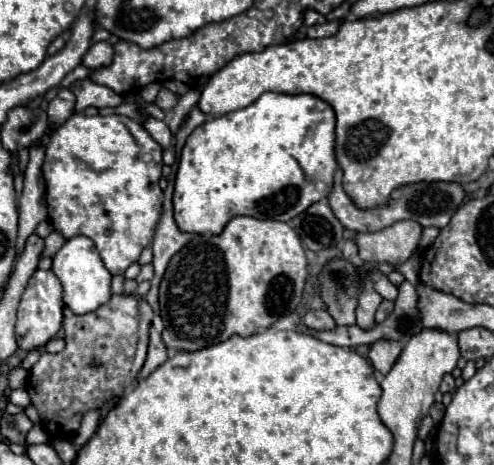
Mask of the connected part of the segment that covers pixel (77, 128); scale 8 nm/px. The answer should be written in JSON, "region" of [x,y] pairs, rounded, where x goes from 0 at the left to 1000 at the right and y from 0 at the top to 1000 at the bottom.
{"region":[[[152,241],[128,271],[119,271],[103,288],[87,348],[99,477],[107,482],[111,499],[128,503],[132,516],[160,503],[184,512],[204,546],[213,576],[225,589],[253,589],[253,581],[281,559],[285,538],[306,525],[314,486],[326,465],[326,327],[330,318],[289,280],[277,258],[241,245],[172,249],[164,241]]]}

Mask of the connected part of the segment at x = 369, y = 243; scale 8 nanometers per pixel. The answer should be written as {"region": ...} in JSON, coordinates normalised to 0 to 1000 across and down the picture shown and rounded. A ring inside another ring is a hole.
{"region":[[[812,473],[767,499],[723,503],[727,555],[747,568],[812,568],[844,538],[852,499],[856,486],[848,486],[848,477]]]}

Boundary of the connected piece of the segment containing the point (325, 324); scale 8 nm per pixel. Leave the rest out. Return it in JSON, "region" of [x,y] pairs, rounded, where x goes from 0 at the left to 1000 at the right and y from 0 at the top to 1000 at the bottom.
{"region":[[[654,662],[646,667],[626,667],[613,684],[613,697],[630,710],[630,714],[646,714],[646,710],[670,710],[678,705],[678,688],[670,684],[670,675]]]}

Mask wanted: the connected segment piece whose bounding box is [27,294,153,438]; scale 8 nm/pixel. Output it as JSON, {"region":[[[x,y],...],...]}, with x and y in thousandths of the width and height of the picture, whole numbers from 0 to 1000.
{"region":[[[229,632],[213,658],[172,680],[132,667],[132,753],[119,761],[87,757],[79,778],[63,791],[55,834],[91,925],[107,942],[152,938],[176,882],[209,877],[213,865],[249,852],[294,778],[306,692],[306,658],[294,641],[277,641],[273,632]]]}

